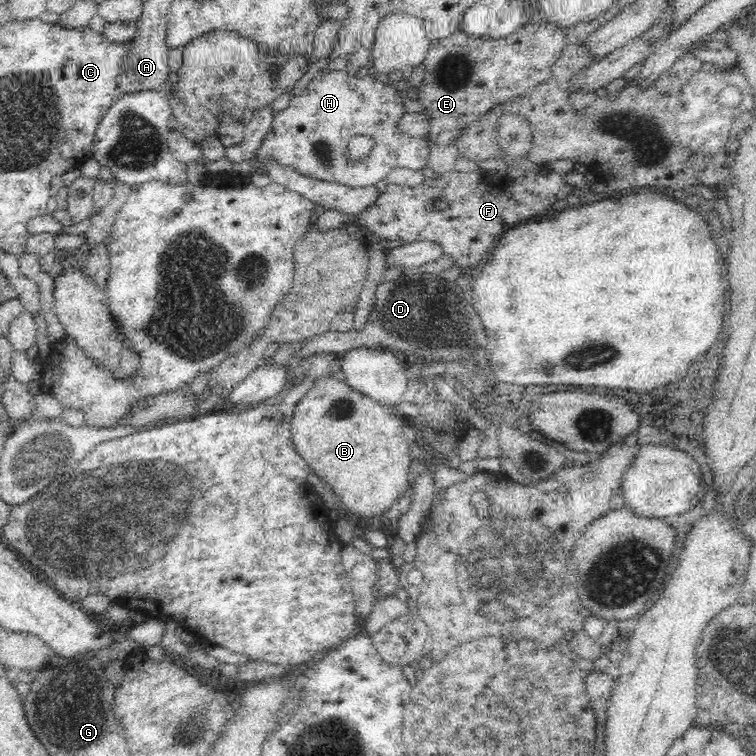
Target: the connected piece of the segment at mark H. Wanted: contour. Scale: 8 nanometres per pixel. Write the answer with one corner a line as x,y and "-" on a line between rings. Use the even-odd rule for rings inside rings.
345,70
320,72
308,82
308,86
298,96
290,99
288,108
274,114
267,136
255,152
255,157
259,160
257,164
275,160
278,164
291,166
300,174
311,176
316,180
337,182
352,188
375,186
377,182
387,178
387,174
394,168
424,170
428,167
430,144
426,139
410,137
398,129
397,122
404,113
406,112
402,107
398,90
392,88
388,80
382,81
380,76
373,72
365,72
359,76
350,76
-
359,135
374,138
374,148
368,157
354,166
348,164
348,142

